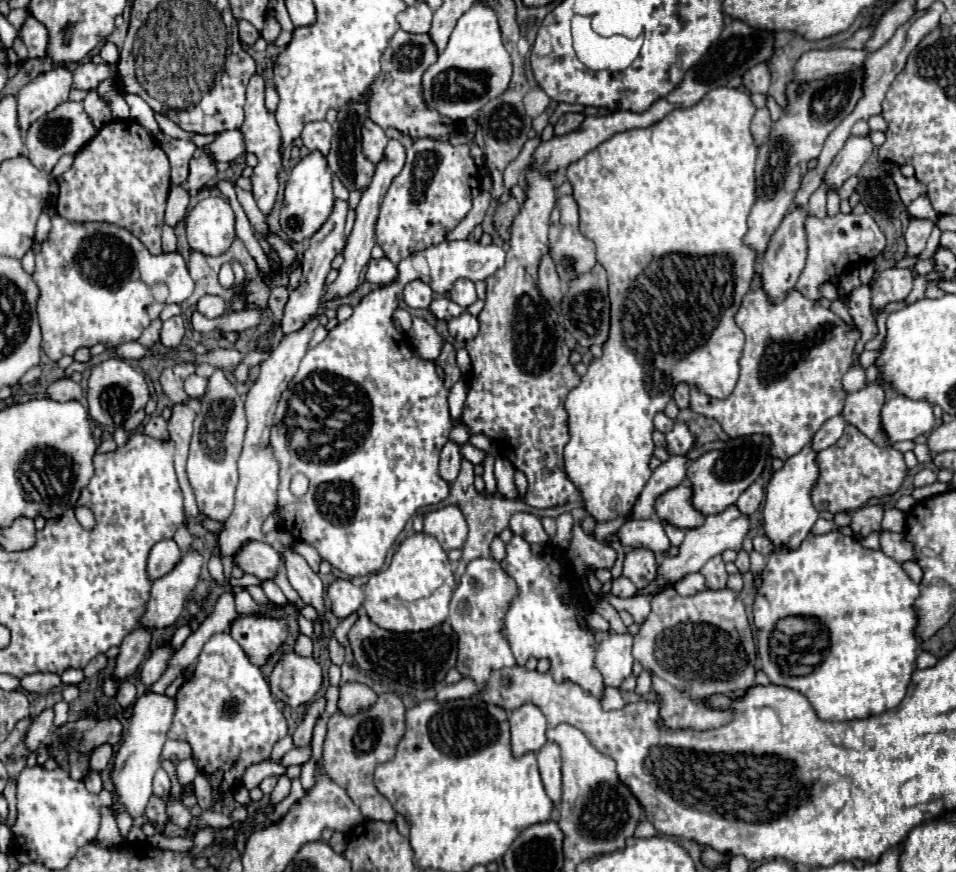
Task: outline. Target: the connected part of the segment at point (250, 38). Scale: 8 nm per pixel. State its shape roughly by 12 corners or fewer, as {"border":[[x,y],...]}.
{"border":[[246,20],[238,22],[240,40],[248,46],[260,38],[260,32]]}

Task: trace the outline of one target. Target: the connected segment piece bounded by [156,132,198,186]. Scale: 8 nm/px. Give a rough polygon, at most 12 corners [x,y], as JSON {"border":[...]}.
{"border":[[156,136],[172,166],[172,186],[184,184],[196,154],[192,140]]}

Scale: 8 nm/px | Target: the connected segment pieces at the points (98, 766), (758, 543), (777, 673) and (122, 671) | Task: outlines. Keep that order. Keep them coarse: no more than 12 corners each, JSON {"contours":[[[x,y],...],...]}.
{"contours":[[[96,746],[88,756],[88,768],[102,772],[110,766],[112,746]],[[766,534],[754,538],[754,550],[768,556],[774,548]],[[838,530],[768,556],[760,668],[828,722],[894,710],[918,584]],[[138,626],[122,640],[114,676],[130,678],[144,662],[152,632]]]}

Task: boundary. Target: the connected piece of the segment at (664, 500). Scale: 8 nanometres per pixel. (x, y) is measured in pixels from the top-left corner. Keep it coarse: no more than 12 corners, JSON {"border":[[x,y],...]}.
{"border":[[688,484],[670,488],[656,500],[660,520],[678,528],[704,524],[692,504]]}

